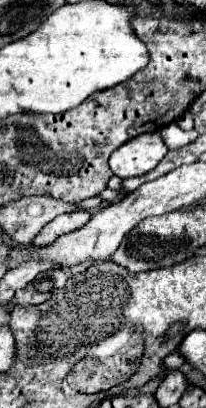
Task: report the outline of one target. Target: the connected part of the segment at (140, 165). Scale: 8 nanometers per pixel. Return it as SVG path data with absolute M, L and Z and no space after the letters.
M158 132L142 134L134 140L128 140L126 144L122 144L122 148L112 152L110 168L114 176L126 180L150 172L160 164L160 160L166 154L168 154L168 146Z

